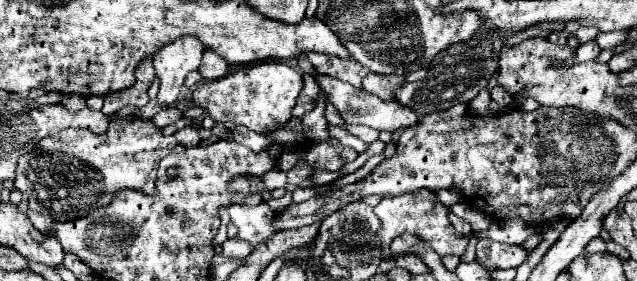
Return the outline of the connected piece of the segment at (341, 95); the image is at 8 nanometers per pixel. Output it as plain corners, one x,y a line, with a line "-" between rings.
315,75
315,83
329,97
331,105
335,105
335,109
341,113
341,117
345,119
345,123
367,125
367,127
373,127
377,131
393,131
395,133
395,131
399,131
403,127
413,125
413,121
417,121
415,111
409,111
407,107
403,107
399,103
393,103
393,101
389,101
389,103
381,101
377,95
371,95
365,89
355,89
353,85
343,83
339,79
325,77
325,75

